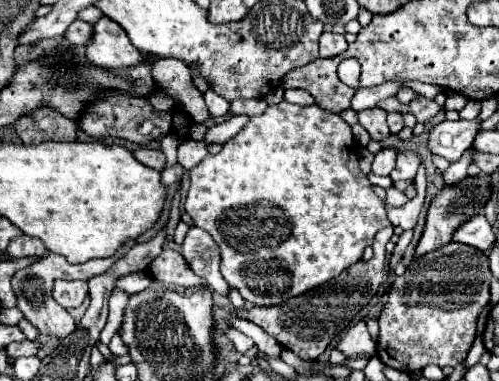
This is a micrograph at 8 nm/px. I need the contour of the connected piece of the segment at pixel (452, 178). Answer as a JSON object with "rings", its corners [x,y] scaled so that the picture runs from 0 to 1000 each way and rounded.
{"rings":[[[940,391],[936,407],[928,407],[916,428],[904,428],[900,444],[888,454],[888,475],[892,486],[916,486],[936,465],[936,438],[940,438],[940,407],[948,391]]]}

